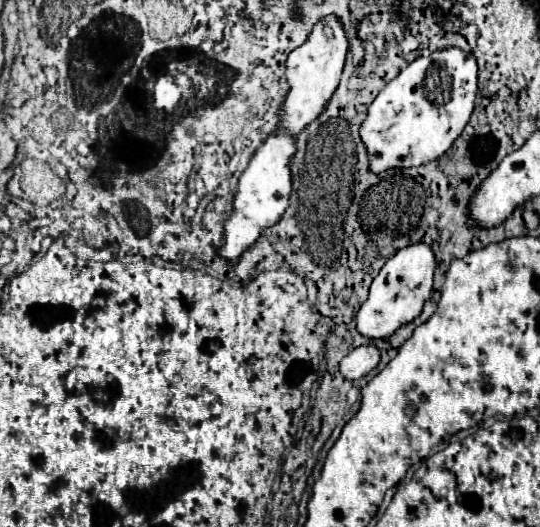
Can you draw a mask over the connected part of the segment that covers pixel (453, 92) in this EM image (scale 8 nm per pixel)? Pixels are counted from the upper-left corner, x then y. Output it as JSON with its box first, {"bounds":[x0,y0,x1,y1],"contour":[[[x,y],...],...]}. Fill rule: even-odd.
{"bounds":[360,47,478,175],"contour":[[[452,47],[416,59],[396,79],[392,79],[372,101],[368,109],[368,117],[360,127],[360,137],[366,145],[370,159],[370,171],[378,175],[378,173],[386,173],[388,169],[408,169],[412,165],[426,165],[438,159],[440,155],[444,155],[464,131],[470,113],[474,109],[476,71],[478,71],[476,59],[470,53]]]}

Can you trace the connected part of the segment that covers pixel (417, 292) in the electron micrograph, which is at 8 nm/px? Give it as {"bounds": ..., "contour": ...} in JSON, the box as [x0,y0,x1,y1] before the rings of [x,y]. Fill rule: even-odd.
{"bounds":[356,243,436,339],"contour":[[[424,243],[404,247],[394,257],[390,257],[382,265],[380,273],[374,277],[370,285],[370,295],[356,315],[358,333],[368,339],[386,339],[394,335],[402,325],[412,323],[422,313],[422,305],[428,293],[432,293],[434,269],[436,269],[434,253]]]}

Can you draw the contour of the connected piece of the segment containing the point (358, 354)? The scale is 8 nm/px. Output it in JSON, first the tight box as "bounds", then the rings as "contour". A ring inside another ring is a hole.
{"bounds":[340,343,380,381],"contour":[[[370,343],[370,345],[362,345],[352,349],[342,361],[340,361],[340,373],[344,375],[344,379],[348,381],[356,381],[364,375],[368,375],[380,361],[378,349]]]}

